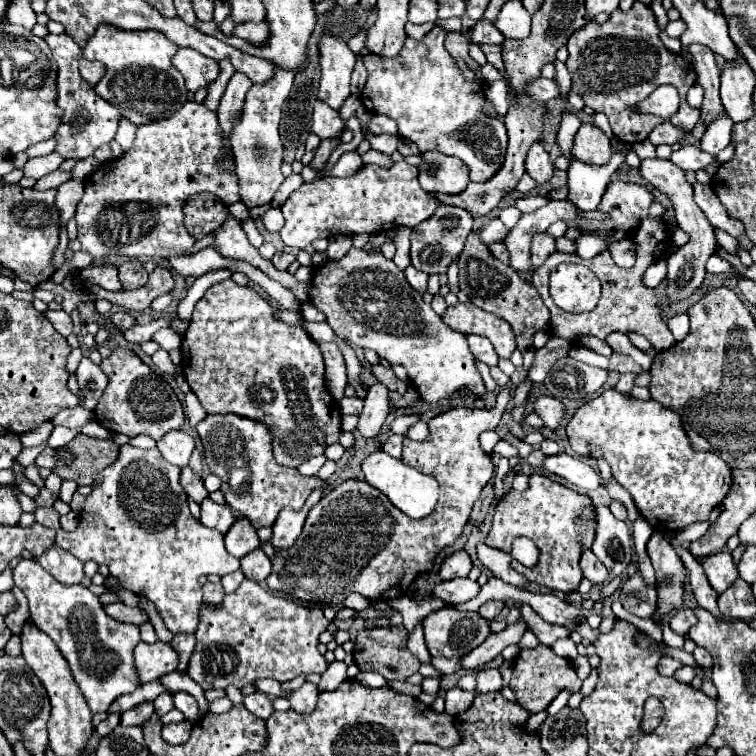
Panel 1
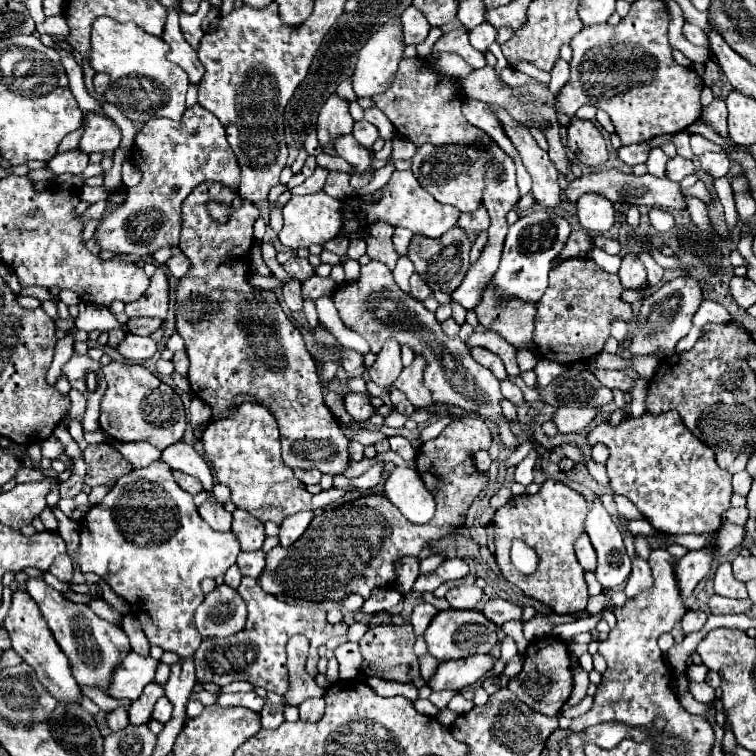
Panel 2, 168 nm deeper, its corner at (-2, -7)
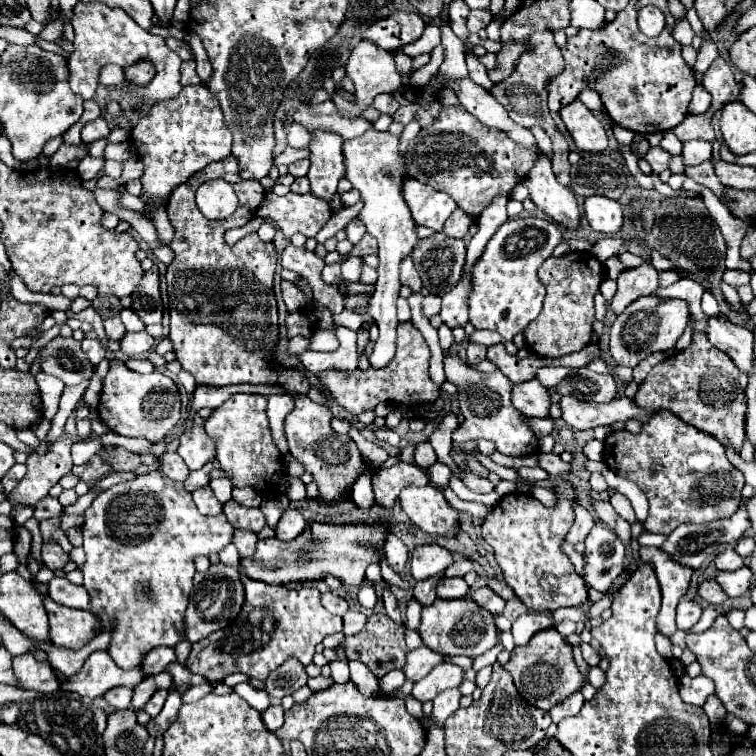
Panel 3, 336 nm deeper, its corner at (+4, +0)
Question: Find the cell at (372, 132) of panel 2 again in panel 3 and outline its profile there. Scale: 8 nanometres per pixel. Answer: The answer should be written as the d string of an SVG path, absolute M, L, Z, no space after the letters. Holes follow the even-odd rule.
M332 101L316 103L316 105L300 105L294 113L294 123L300 123L310 133L312 131L330 131L340 135L344 141L360 137L368 127L372 127L366 119L344 119Z

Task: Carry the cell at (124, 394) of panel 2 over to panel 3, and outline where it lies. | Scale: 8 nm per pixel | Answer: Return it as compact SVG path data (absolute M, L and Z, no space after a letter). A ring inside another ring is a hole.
M114 359L110 361L110 371L104 377L98 415L104 425L118 435L162 441L180 419L180 393L170 377L158 371L152 371L150 375L140 375L136 371L130 371L124 361Z

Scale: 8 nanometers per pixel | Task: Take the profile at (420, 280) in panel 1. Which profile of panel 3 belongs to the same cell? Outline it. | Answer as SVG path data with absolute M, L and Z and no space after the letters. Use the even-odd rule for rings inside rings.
M404 259L402 269L400 269L400 281L402 281L402 285L412 287L414 291L422 289L422 281L420 281L420 275L416 273L416 269L414 269L412 259Z

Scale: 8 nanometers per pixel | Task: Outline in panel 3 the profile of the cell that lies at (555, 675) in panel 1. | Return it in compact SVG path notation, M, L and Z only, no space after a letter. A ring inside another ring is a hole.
M546 629L536 633L528 645L514 647L510 661L504 665L506 671L514 677L514 685L518 693L534 707L542 711L550 711L554 705L564 701L568 695L576 693L582 687L582 673L578 671L578 665L572 657L570 643L556 631Z

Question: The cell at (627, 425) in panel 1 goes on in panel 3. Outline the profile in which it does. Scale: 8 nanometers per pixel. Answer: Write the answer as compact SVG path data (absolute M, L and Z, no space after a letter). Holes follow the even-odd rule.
M656 411L640 433L616 431L606 439L606 465L634 481L650 501L650 513L642 523L648 533L670 535L682 523L710 523L730 517L742 503L744 475L726 459L722 443L680 421L670 411Z

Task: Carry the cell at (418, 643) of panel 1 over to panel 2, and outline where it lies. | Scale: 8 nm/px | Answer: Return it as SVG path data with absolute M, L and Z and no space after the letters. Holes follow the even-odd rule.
M422 602L422 604L418 604L414 608L414 612L412 612L412 626L414 626L414 634L416 636L424 636L426 628L428 628L430 620L436 616L436 612L438 610L432 604L426 604L426 602Z

